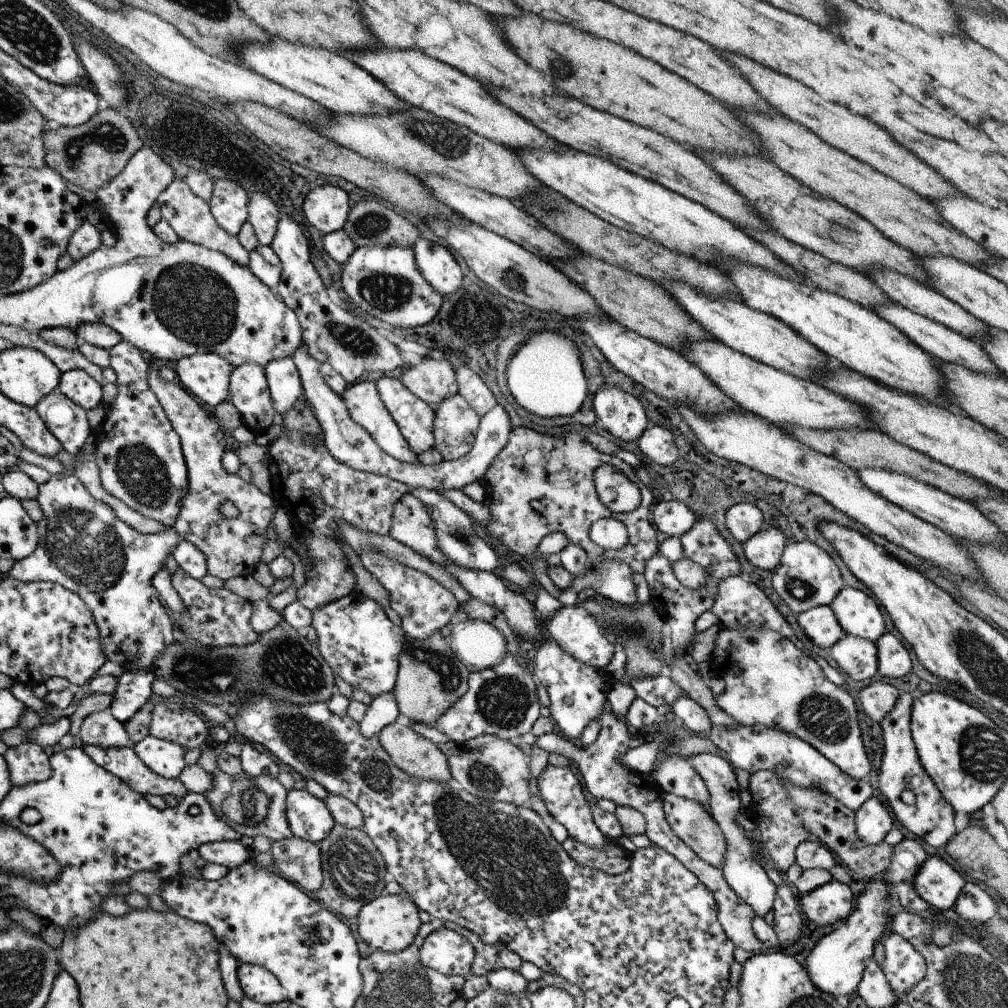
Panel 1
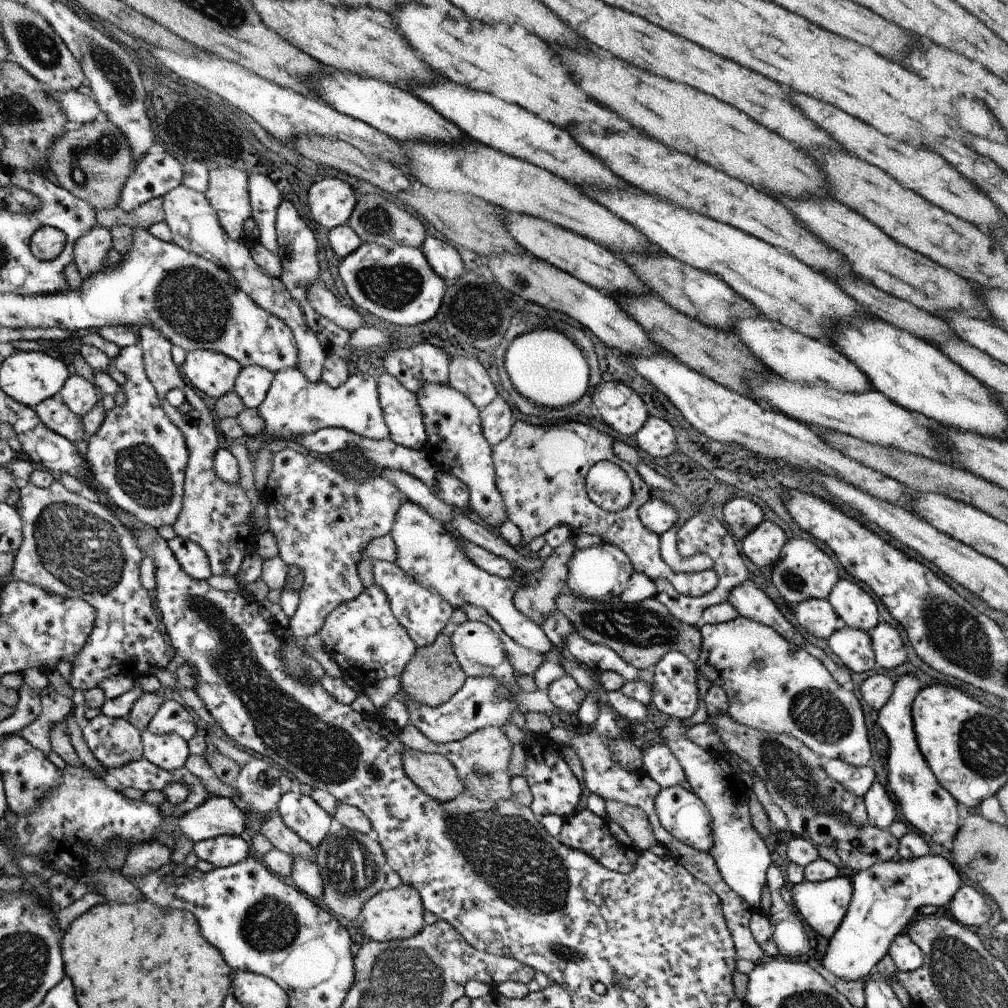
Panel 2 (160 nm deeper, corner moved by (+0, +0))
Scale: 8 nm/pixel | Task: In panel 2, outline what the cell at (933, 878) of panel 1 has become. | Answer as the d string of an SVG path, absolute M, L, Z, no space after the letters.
M933 852L912 860L897 859L874 864L872 868L854 873L852 877L853 892L848 911L834 936L829 939L828 950L822 962L822 967L833 973L838 980L848 982L862 980L875 969L878 962L888 954L892 940L898 934L905 933L907 925L919 916L919 908L931 905L946 911L956 892L963 886L958 870L946 858Z

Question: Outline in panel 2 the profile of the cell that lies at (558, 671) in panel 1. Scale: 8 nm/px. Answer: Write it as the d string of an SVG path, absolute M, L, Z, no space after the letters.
M569 675L562 676L552 682L547 689L547 696L558 710L569 714L576 714L586 698L586 691L578 686L578 682Z

